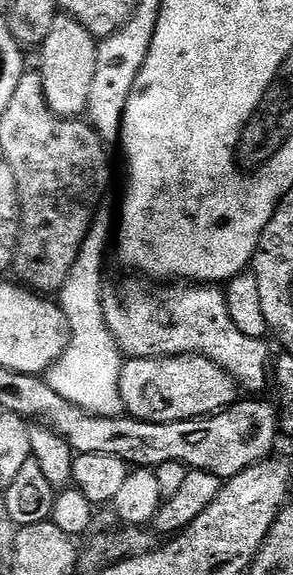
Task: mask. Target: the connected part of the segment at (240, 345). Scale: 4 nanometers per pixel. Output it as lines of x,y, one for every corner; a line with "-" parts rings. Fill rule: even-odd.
185,283
180,287
165,287
162,293
145,293
142,297
105,298
105,318
111,335
117,340
117,346
126,358
131,357
206,357
223,367
236,379
238,386
246,394
261,395
265,389
265,380
271,377
271,357
269,349
262,339
251,339
243,335
231,319
227,299
220,288
209,283

